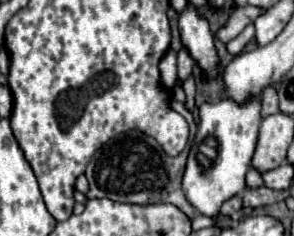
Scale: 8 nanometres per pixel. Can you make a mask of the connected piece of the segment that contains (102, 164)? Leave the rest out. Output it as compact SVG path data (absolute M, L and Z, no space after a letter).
M126 131L118 137L110 139L106 145L102 145L92 161L86 167L86 177L90 183L88 197L108 197L120 203L174 203L180 207L188 217L192 217L192 207L184 197L184 191L180 187L182 183L182 171L186 167L188 147L176 157L166 155L156 139L150 135L142 135L142 131Z

